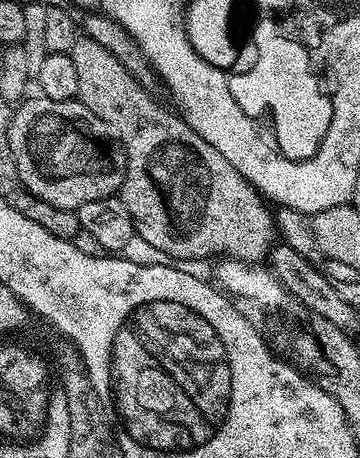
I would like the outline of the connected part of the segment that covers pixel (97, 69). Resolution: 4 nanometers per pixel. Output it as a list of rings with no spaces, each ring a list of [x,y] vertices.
[[[77,38],[70,52],[74,61],[74,69],[78,72],[78,98],[81,103],[94,113],[94,117],[102,117],[106,125],[122,141],[122,149],[126,153],[126,173],[124,183],[120,187],[118,197],[126,205],[132,218],[136,234],[143,240],[150,241],[163,253],[168,253],[173,261],[179,259],[211,260],[215,257],[240,259],[243,263],[263,264],[269,251],[274,246],[278,232],[271,214],[264,212],[265,204],[258,198],[258,192],[252,184],[200,136],[175,110],[167,111],[152,100],[152,94],[141,86],[118,61],[98,41]]]

